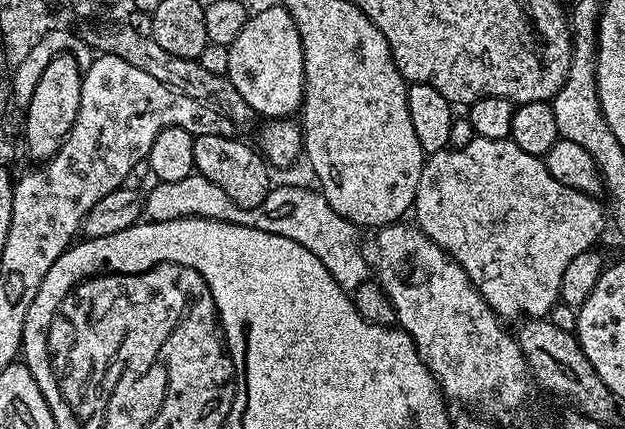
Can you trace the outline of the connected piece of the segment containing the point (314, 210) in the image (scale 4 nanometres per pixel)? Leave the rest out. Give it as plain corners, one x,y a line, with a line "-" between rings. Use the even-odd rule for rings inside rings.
200,175
172,183
156,182
154,186
153,190
146,192
143,203
144,214
152,221
205,217
208,221
230,221
243,227
267,231
271,235
283,235
283,239
291,239
307,247
307,251
311,251
311,255
315,255
315,259
319,259
319,263
331,271
335,283
339,283
342,289
351,291
370,280
371,265
365,262
361,254
361,241
357,238
358,226
339,216
316,188
300,189
299,186
278,184
270,188
267,199
263,199
259,207
248,209
222,197
219,187
215,187
211,179

